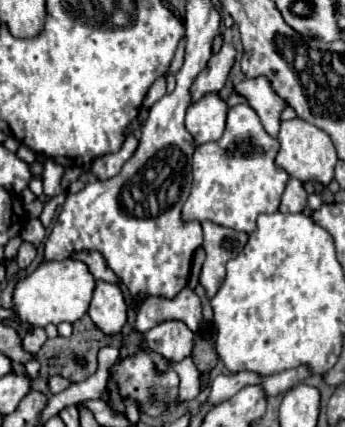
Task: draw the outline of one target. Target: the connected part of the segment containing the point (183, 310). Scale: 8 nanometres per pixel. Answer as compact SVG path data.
M186 286L174 298L164 298L164 296L146 298L138 310L138 318L136 318L134 328L138 332L146 332L166 320L180 320L192 332L196 332L198 324L202 320L200 298L196 296L196 292Z

